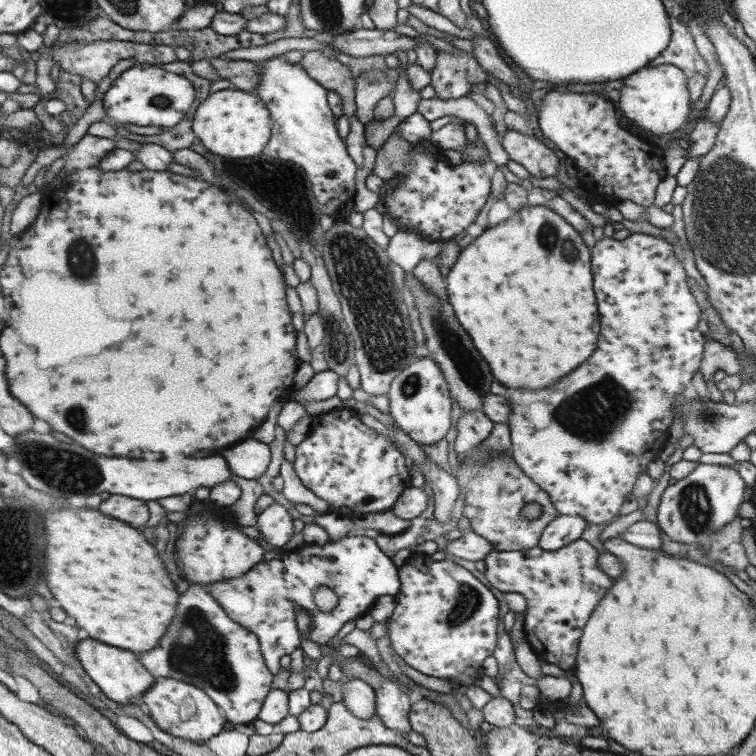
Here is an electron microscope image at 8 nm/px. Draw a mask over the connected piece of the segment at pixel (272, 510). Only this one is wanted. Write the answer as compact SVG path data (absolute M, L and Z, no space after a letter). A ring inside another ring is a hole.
M277 501L257 516L256 528L264 535L266 542L284 546L294 536L294 512L289 512Z

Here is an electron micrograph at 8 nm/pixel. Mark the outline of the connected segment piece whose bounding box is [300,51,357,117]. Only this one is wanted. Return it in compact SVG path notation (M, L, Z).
M310 51L304 53L300 64L310 78L314 78L328 91L340 93L344 114L348 117L357 114L355 81L345 63L332 59L332 53L330 56L330 53L323 51Z

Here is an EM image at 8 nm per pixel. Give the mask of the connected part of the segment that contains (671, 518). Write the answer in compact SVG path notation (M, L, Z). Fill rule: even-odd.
M699 464L692 470L686 478L668 485L664 490L660 503L658 504L658 513L656 514L656 523L668 535L668 538L674 542L682 542L682 544L708 544L712 542L712 532L722 530L724 526L730 524L734 518L738 518L738 510L740 504L744 502L744 494L746 494L746 483L738 471L730 466L716 466L716 464Z

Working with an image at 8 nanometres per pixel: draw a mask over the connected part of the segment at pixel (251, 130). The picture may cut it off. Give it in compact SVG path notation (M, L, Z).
M233 87L208 95L191 118L192 130L202 144L210 152L230 158L260 156L272 134L272 117L260 97Z

